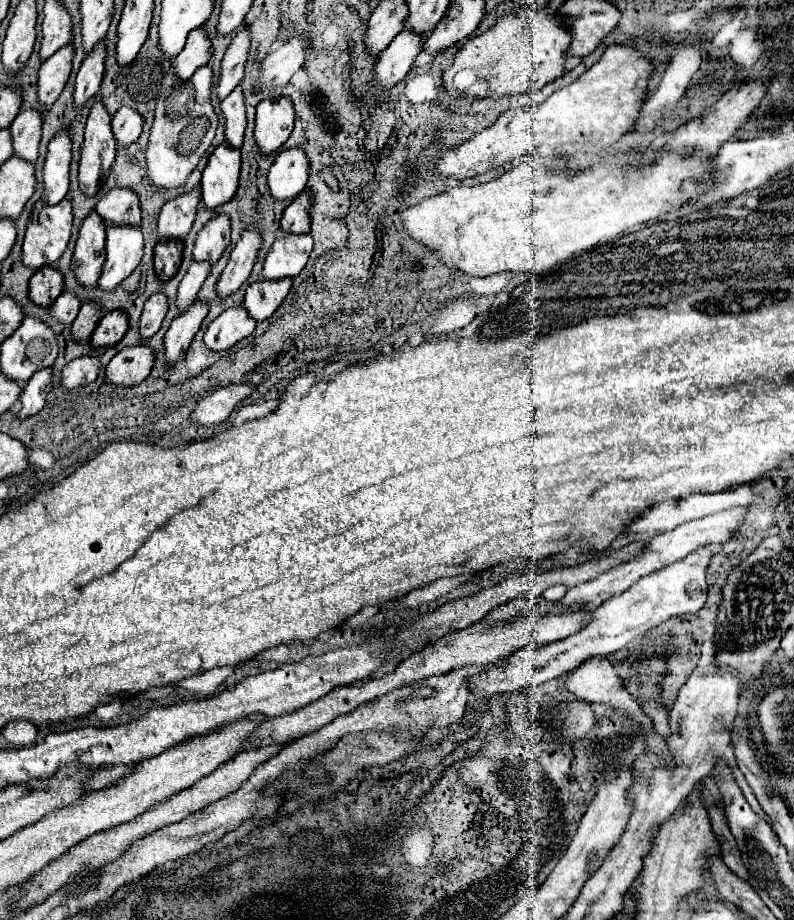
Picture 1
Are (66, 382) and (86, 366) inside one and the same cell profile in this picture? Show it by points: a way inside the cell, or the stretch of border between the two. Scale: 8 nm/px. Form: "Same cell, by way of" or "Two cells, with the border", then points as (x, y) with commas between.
Same cell, by way of (72, 374), (81, 363)

